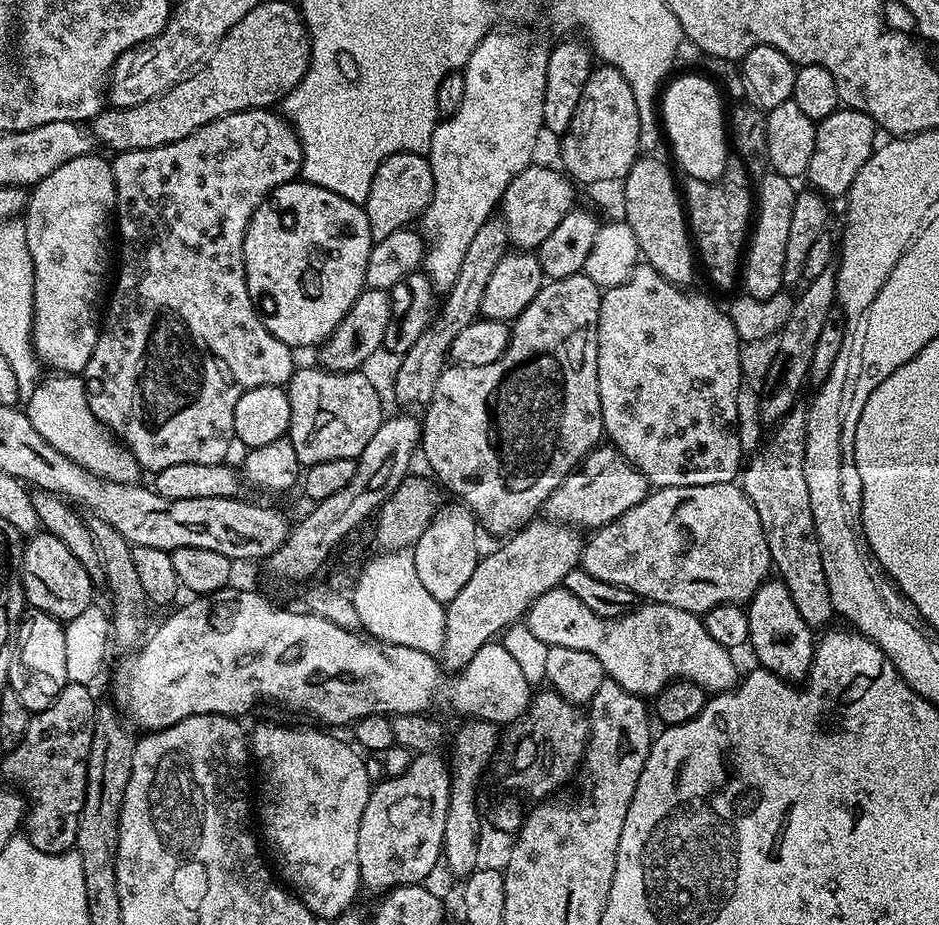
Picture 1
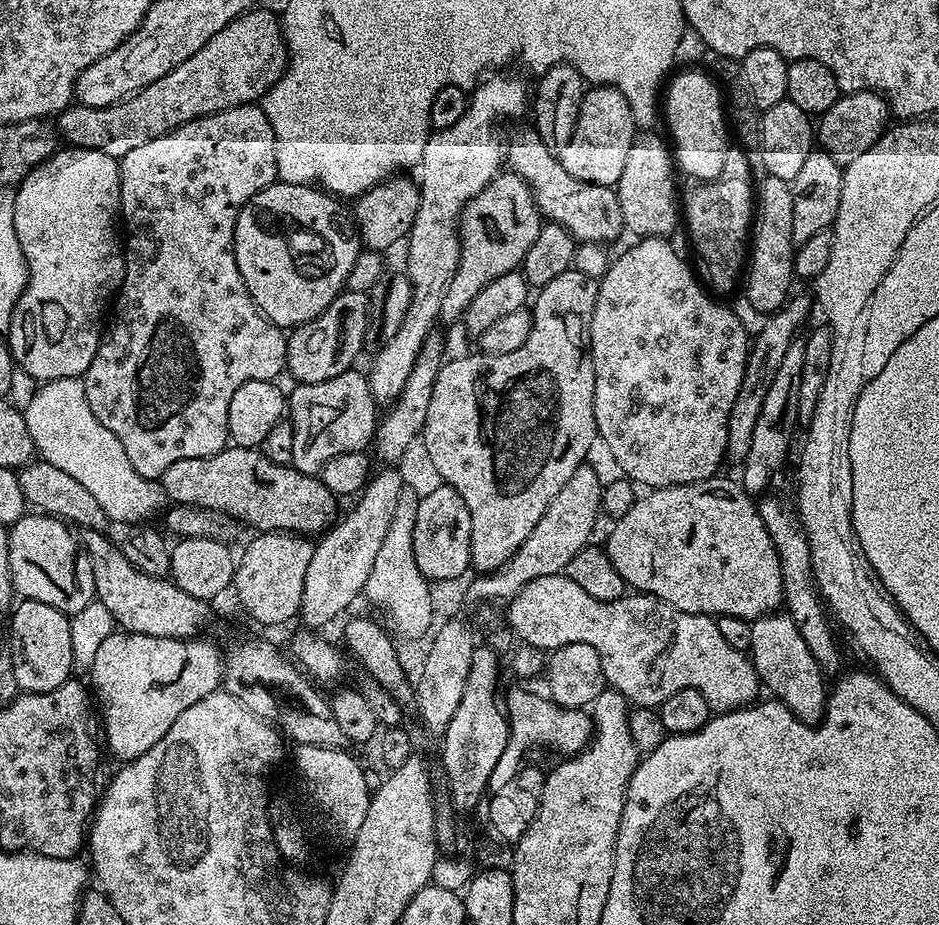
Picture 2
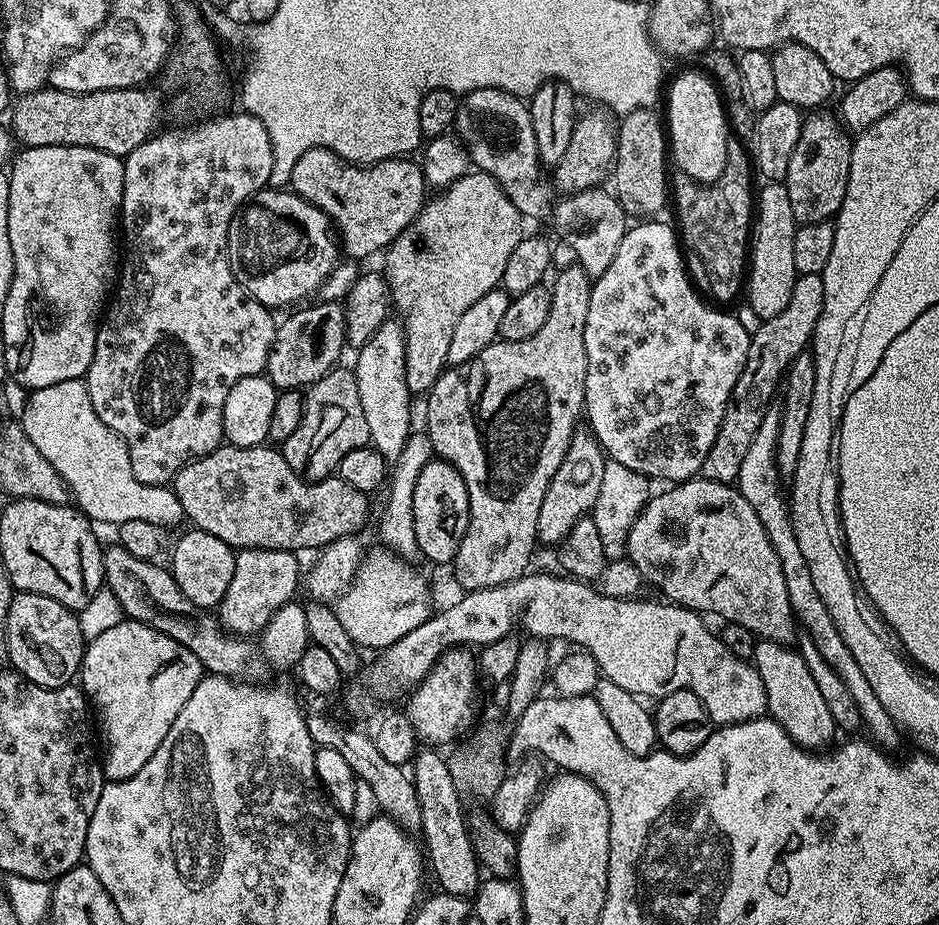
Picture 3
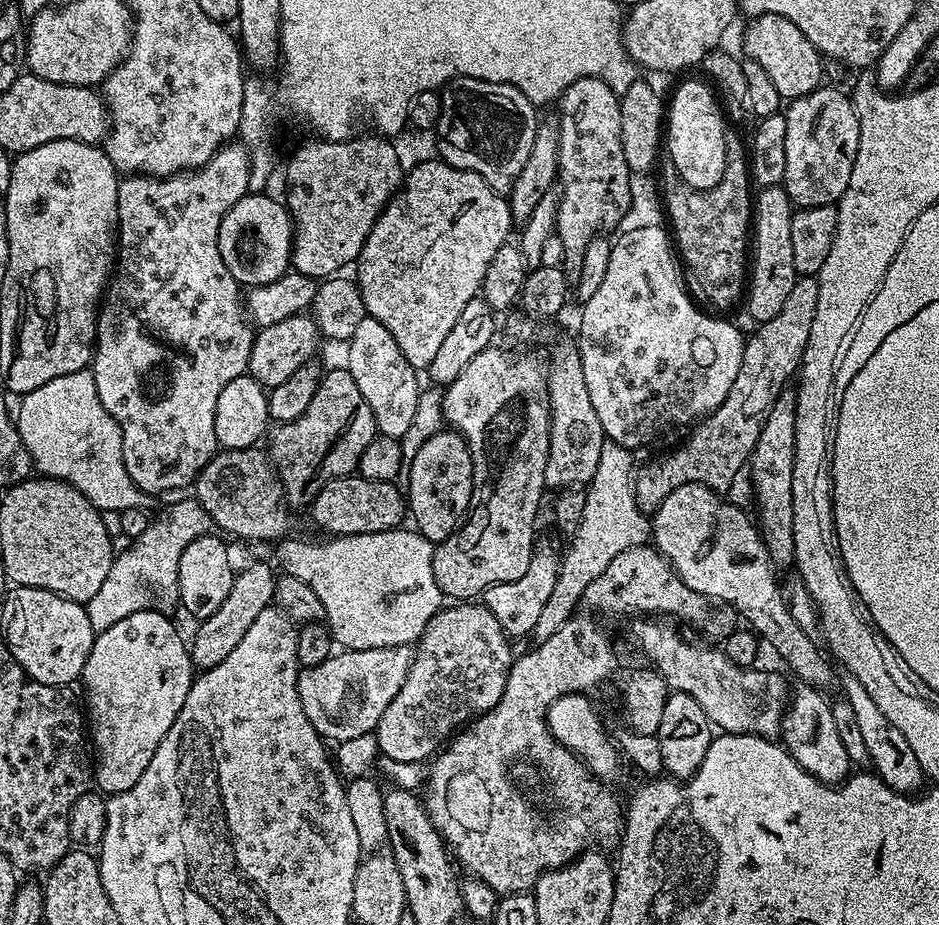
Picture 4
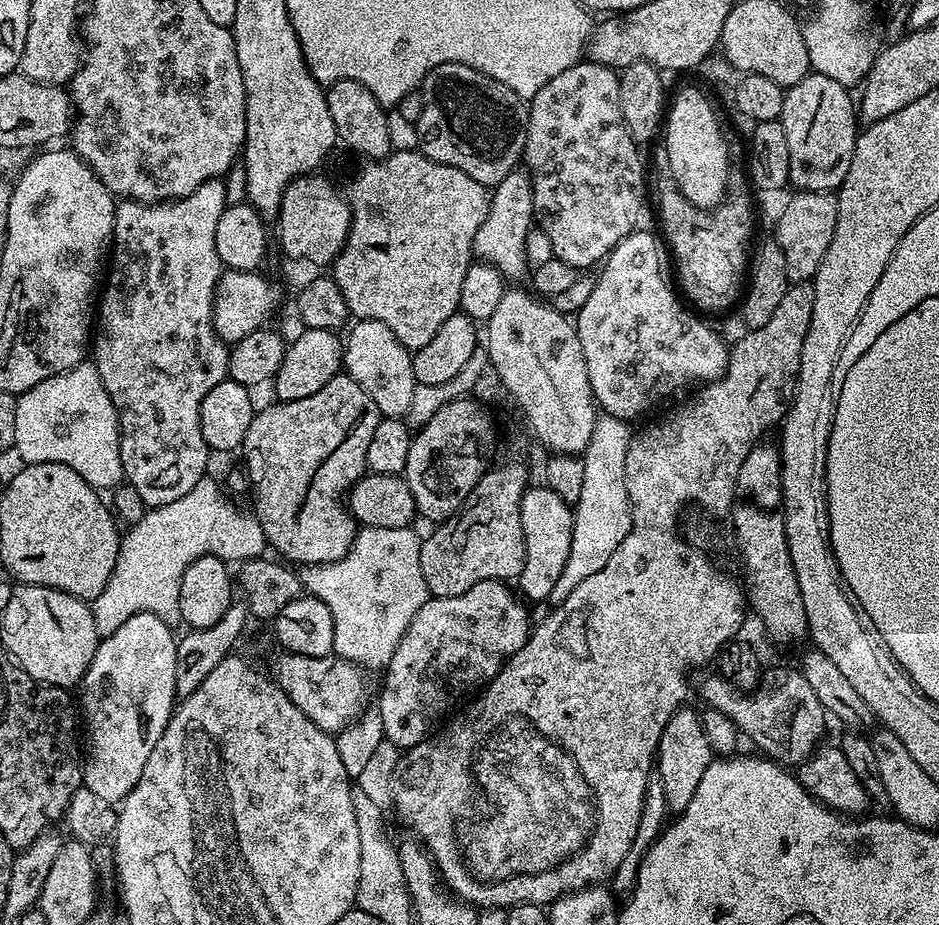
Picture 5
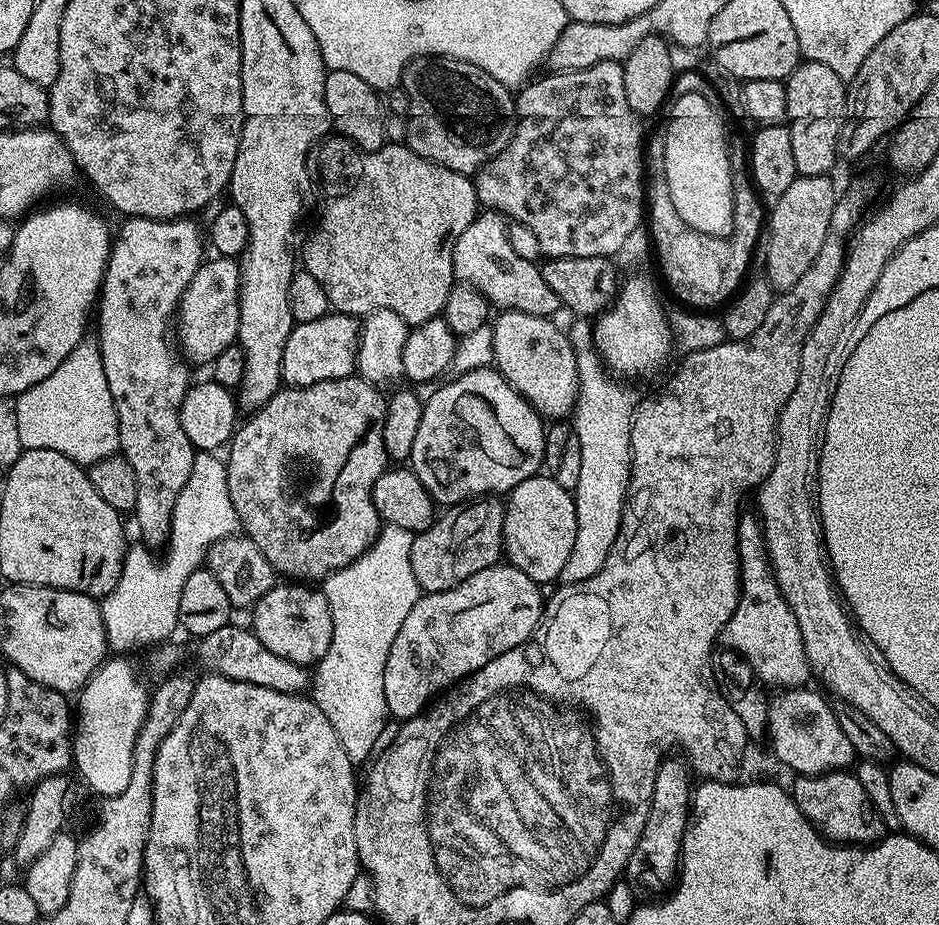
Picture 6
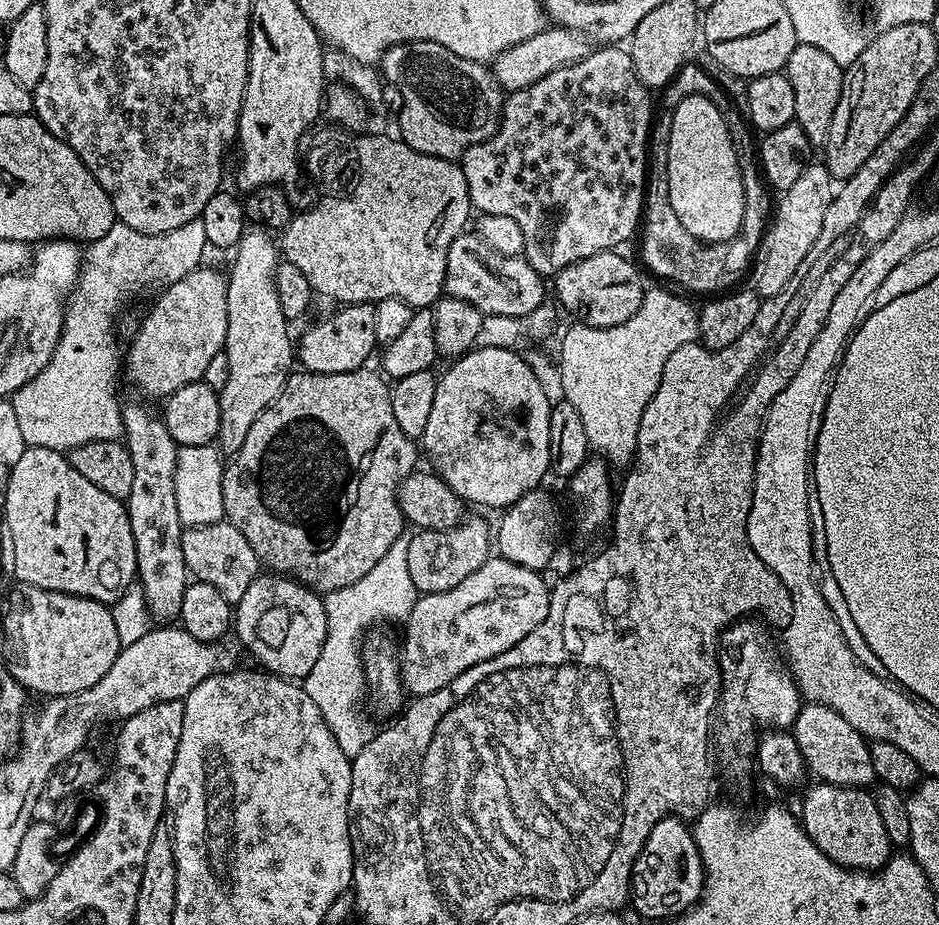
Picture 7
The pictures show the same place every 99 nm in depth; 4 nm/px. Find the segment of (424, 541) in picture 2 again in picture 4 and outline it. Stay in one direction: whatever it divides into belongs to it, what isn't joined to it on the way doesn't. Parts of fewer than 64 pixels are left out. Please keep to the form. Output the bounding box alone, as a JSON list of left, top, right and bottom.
[406,430,474,545]

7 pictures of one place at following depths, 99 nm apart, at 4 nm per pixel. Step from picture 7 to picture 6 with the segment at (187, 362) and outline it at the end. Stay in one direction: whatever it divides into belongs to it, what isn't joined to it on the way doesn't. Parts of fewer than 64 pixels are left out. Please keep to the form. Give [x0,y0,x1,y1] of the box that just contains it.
[174,254,240,365]

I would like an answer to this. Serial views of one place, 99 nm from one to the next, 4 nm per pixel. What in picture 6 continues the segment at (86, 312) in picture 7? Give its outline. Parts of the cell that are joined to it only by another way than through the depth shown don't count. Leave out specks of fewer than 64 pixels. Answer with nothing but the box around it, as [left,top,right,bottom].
[14,339,120,466]

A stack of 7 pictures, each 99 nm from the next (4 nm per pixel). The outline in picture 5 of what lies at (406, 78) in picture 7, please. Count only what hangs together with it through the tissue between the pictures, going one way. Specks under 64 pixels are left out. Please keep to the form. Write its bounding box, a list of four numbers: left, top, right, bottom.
[414,64,528,190]

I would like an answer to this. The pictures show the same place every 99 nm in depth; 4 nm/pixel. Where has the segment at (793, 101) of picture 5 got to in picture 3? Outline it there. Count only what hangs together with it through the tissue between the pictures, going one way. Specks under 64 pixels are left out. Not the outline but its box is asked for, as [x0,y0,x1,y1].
[782,110,853,225]

